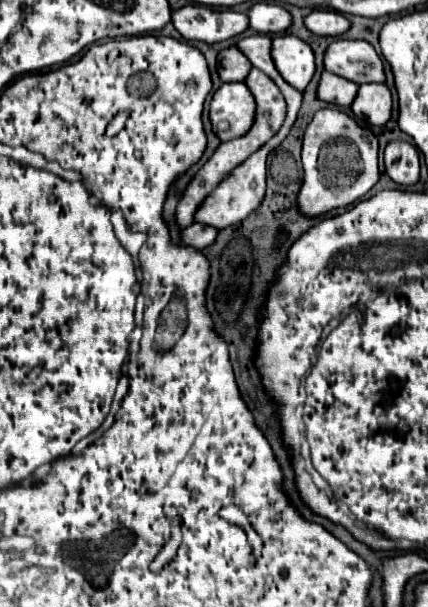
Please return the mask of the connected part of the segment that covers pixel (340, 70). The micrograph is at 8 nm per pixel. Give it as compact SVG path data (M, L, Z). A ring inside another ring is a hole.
M336 40L328 46L324 66L328 72L356 84L386 82L384 64L366 40Z

